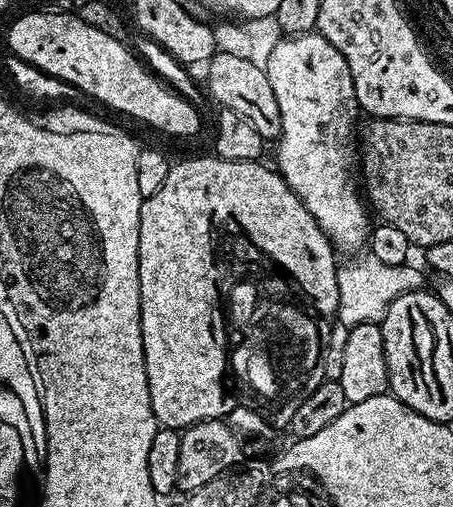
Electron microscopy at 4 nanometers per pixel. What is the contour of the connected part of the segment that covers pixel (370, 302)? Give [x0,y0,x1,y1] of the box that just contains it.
[336,255,425,327]

